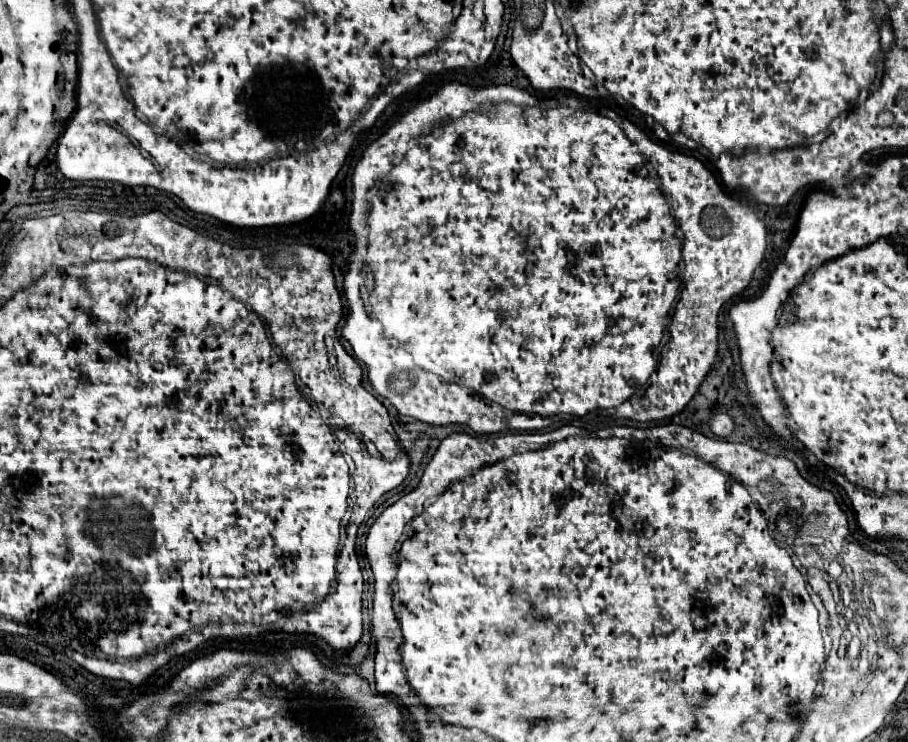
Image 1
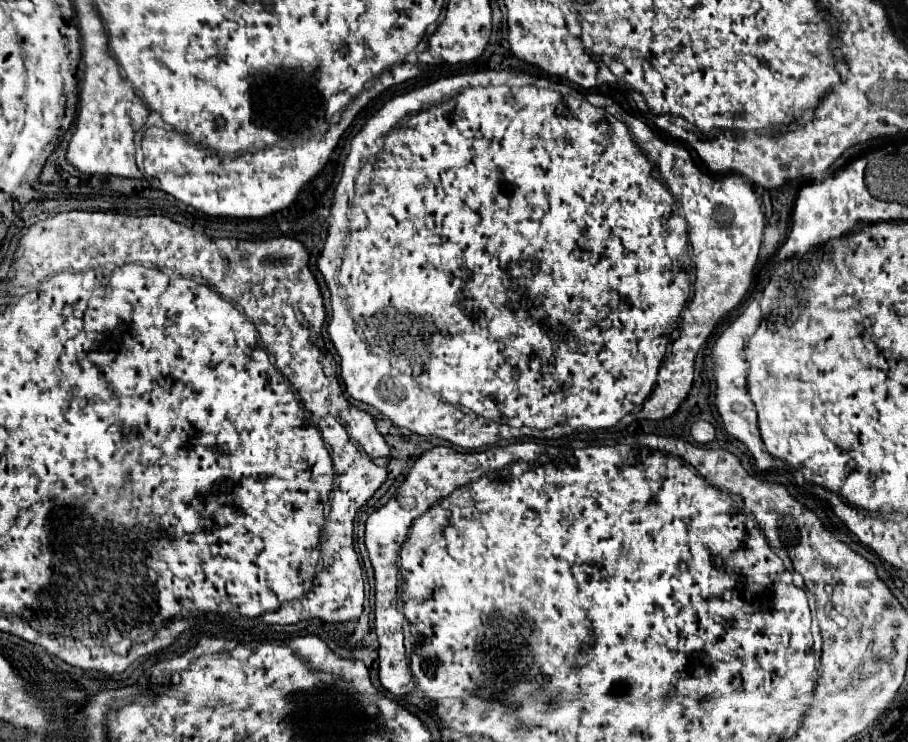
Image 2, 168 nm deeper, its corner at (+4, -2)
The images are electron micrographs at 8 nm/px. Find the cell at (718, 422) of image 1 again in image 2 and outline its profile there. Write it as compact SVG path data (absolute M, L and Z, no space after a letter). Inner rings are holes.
M699 420L699 422L693 422L691 436L693 436L693 440L697 444L707 444L707 442L711 442L715 438L715 428L709 422Z

